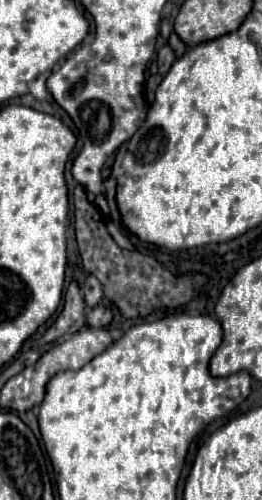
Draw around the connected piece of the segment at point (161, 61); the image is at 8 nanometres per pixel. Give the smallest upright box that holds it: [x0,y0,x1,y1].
[158,44,175,74]

